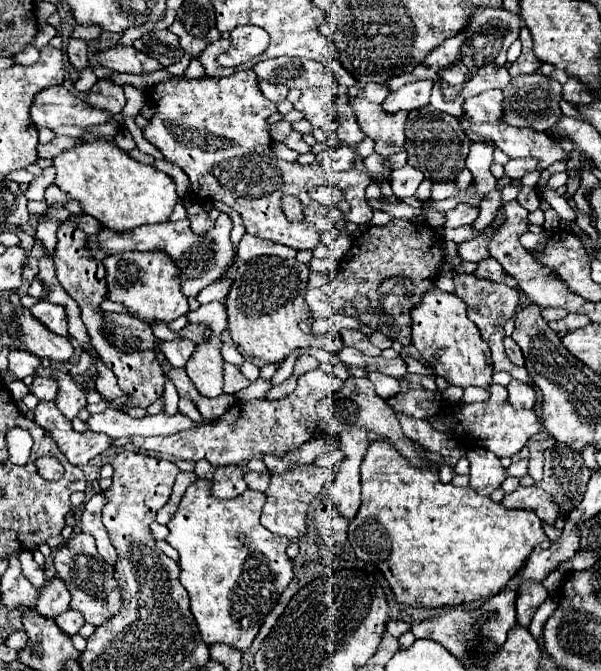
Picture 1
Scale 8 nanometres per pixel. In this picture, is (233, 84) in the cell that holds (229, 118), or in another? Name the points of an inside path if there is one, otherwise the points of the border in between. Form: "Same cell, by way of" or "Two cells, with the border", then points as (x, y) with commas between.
Same cell, by way of (226, 99)

